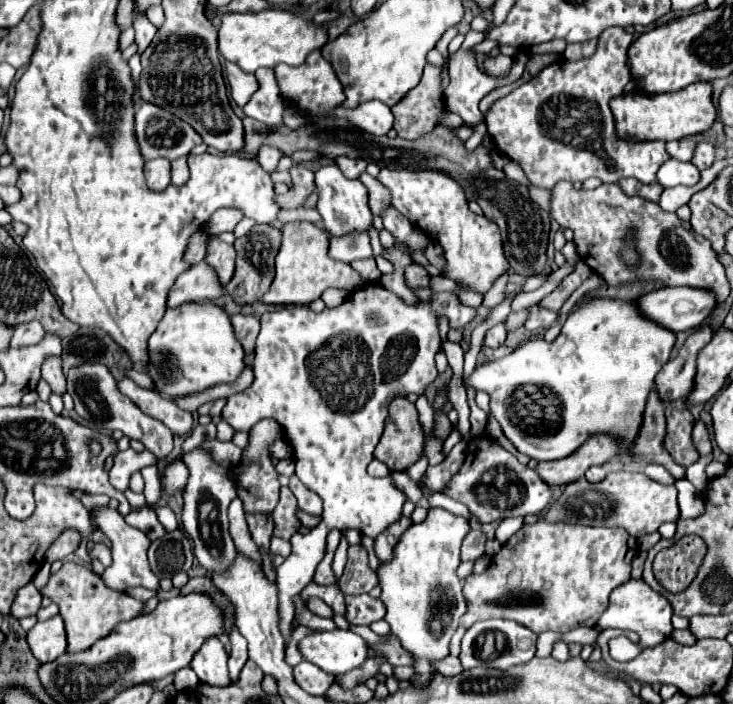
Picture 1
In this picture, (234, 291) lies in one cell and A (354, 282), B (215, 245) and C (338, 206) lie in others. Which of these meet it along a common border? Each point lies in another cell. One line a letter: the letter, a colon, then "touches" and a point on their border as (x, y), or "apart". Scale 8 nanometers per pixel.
A: touches (274, 265)
B: touches (235, 264)
C: apart

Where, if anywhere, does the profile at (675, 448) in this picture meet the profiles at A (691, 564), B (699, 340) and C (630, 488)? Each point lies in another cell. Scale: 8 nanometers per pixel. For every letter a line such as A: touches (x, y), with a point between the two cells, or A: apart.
A: apart
B: touches (676, 399)
C: apart

